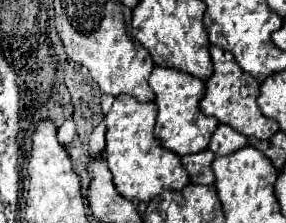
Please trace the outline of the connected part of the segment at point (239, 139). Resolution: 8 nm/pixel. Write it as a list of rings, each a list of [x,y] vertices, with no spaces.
[[[219,125],[217,131],[211,137],[209,149],[221,157],[221,155],[231,155],[239,149],[243,149],[247,145],[247,137],[243,137],[241,133],[237,133],[233,127],[229,125]]]

